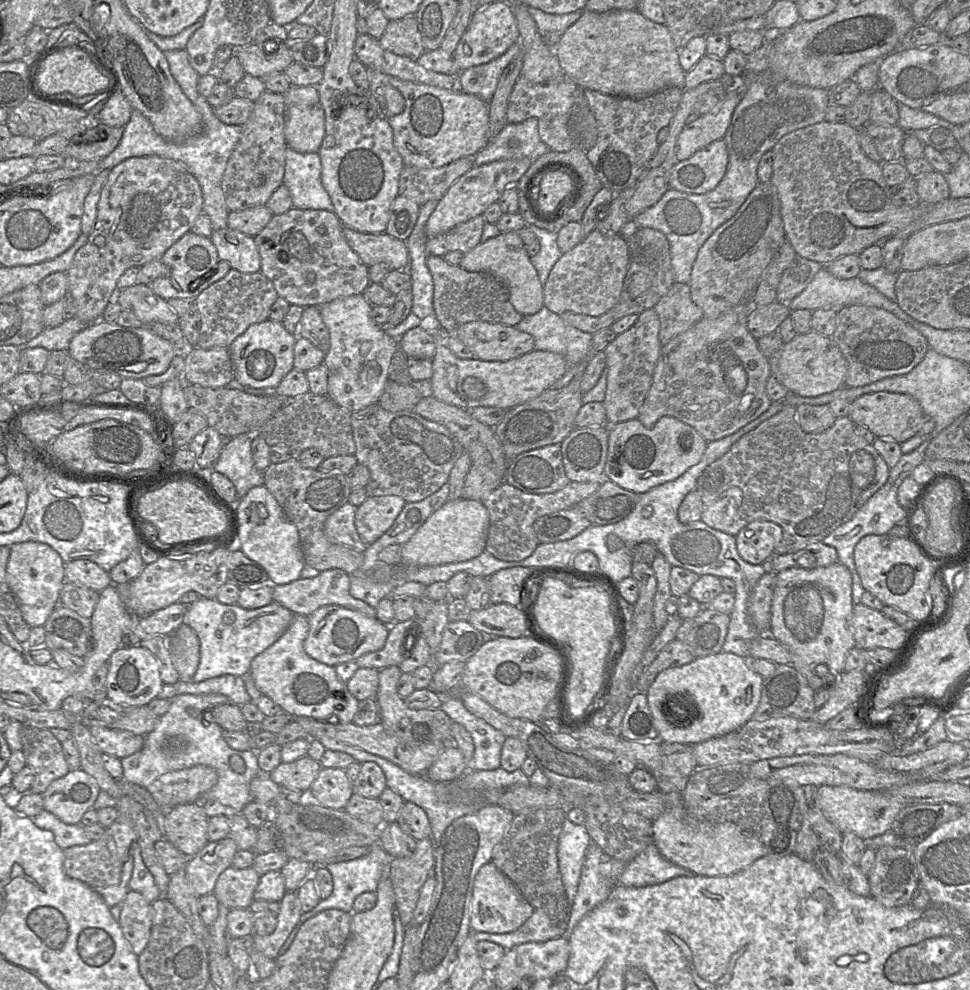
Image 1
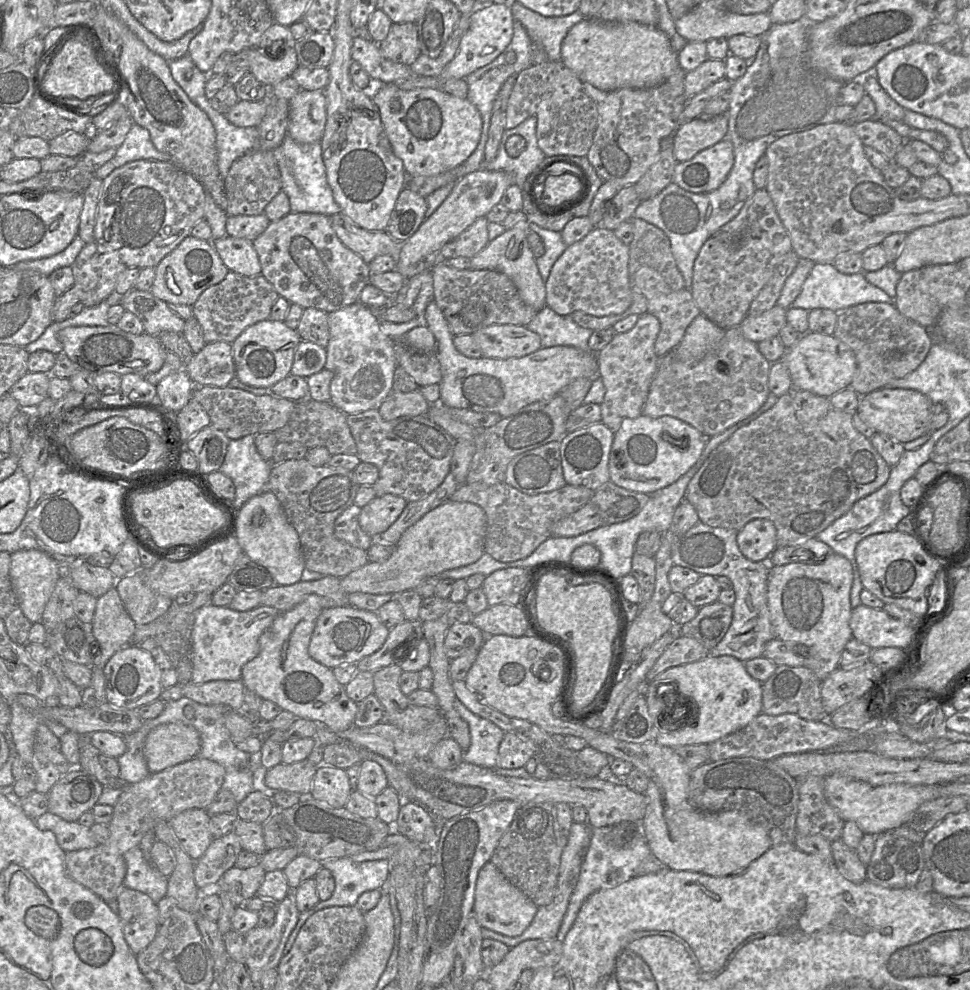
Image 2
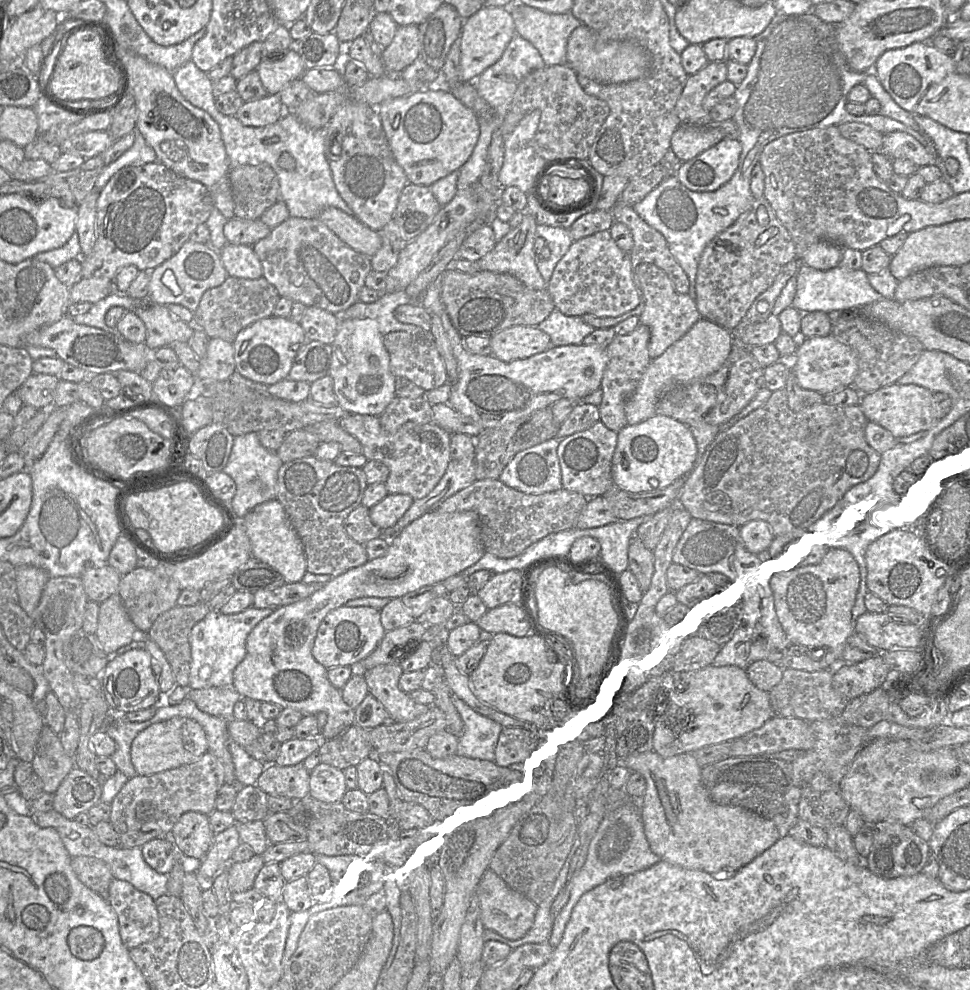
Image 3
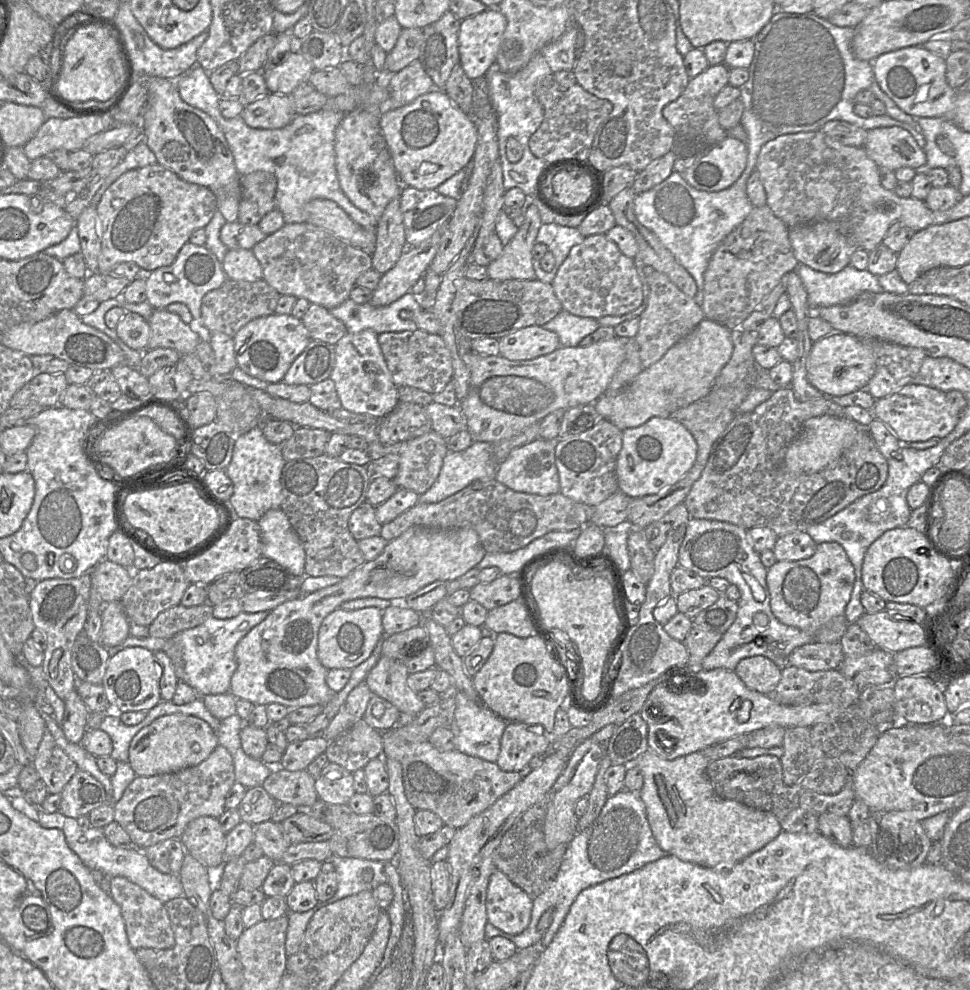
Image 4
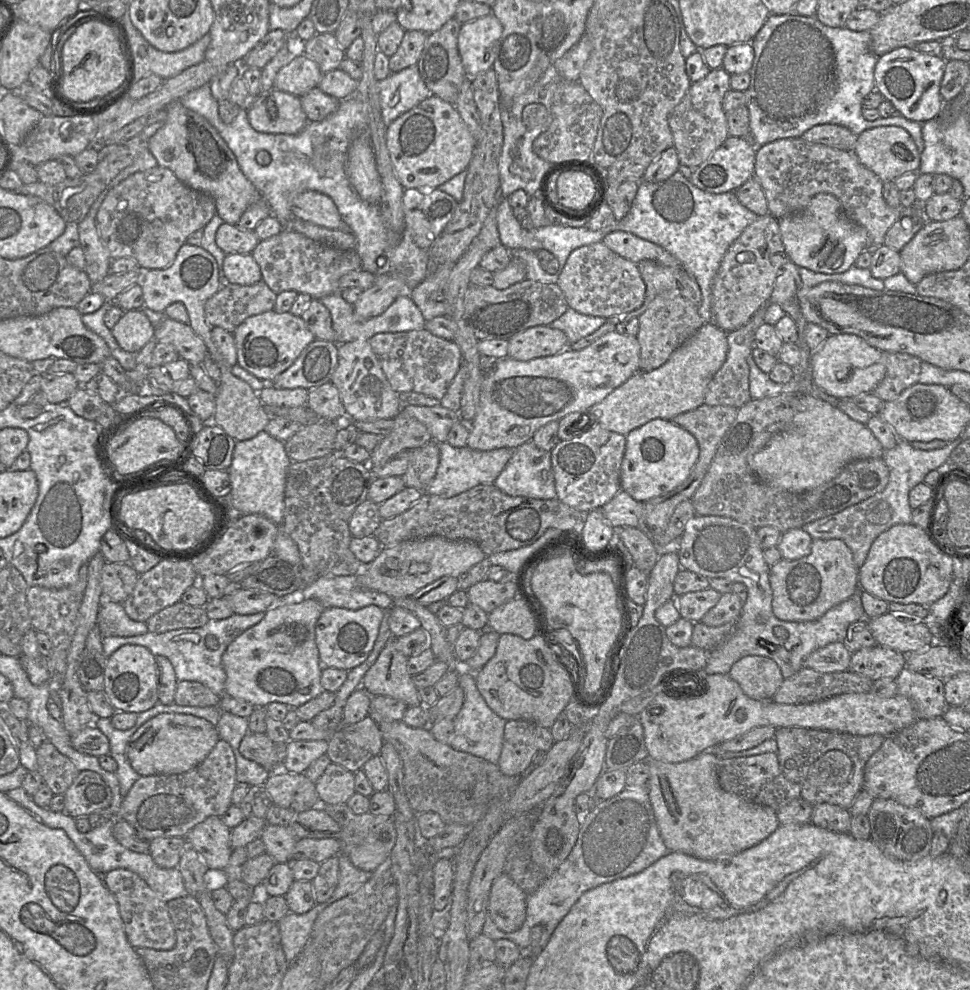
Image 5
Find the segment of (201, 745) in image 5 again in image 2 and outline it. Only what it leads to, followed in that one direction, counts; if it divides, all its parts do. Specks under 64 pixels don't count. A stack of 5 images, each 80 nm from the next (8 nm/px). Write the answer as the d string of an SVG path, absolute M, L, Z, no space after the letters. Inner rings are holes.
M181 722L161 724L146 736L143 753L151 774L195 758L201 749L199 732Z

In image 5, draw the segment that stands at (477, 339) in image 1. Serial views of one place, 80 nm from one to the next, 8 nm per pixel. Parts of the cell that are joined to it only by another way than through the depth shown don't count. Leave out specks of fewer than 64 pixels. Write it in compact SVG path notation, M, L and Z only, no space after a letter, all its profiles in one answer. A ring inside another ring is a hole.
M534 326L517 332L508 339L508 357L529 361L553 356L569 348L566 334L548 326Z

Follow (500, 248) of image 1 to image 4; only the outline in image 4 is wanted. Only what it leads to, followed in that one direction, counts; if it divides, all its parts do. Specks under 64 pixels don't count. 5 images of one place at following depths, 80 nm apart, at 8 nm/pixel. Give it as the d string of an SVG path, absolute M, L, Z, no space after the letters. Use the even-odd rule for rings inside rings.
M529 200L524 208L522 226L518 228L510 242L503 247L501 255L486 267L489 279L536 280L532 250L541 224L536 201Z

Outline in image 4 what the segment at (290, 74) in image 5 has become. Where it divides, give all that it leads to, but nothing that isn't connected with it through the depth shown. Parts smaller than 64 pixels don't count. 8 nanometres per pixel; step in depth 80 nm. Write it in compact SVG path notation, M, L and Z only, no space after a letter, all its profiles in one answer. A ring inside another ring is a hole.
M290 53L280 64L265 68L262 73L269 93L290 95L300 84L308 82L314 71L301 53Z

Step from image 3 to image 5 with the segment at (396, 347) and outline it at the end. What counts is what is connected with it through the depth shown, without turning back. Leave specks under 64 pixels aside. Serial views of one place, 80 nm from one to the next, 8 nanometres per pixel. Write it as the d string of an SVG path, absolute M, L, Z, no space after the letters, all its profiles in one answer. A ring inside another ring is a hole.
M427 329L378 333L368 340L391 386L398 392L416 392L441 400L462 363L460 348Z

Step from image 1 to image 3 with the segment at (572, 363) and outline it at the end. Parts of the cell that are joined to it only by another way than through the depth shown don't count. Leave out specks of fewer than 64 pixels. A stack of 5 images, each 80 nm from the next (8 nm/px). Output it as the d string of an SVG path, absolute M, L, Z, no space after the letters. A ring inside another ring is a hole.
M555 308L551 314L537 327L549 335L551 340L551 346L565 346L565 345L583 345L583 339L594 332L595 328L587 324L579 316L567 316L564 315L560 310Z

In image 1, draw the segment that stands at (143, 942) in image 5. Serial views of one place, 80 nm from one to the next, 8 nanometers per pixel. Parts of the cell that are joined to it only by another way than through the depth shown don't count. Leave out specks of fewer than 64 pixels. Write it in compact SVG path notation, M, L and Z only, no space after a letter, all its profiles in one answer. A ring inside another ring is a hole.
M128 891L121 903L119 924L133 952L139 956L147 946L152 927L153 909L143 895Z

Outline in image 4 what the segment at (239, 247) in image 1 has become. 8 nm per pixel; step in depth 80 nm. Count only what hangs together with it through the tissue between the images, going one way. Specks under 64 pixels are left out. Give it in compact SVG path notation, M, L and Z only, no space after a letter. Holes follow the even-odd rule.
M229 249L222 268L227 279L230 280L255 282L263 279L261 264L252 250Z

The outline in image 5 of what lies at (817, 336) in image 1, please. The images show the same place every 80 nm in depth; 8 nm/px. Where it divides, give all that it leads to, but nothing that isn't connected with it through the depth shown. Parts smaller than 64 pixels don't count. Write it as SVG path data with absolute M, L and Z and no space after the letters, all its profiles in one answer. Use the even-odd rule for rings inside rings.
M854 334L829 335L811 356L813 382L827 394L838 399L852 398L863 392L873 392L884 378L886 367L883 352Z

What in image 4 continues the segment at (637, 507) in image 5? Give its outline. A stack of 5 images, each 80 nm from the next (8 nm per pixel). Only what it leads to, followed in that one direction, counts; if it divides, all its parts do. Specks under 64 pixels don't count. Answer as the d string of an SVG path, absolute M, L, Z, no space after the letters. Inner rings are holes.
M618 490L597 506L590 508L589 523L601 528L614 528L625 523L630 499Z

